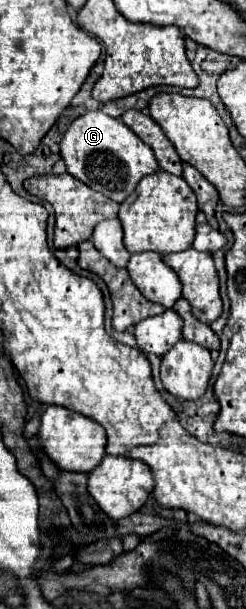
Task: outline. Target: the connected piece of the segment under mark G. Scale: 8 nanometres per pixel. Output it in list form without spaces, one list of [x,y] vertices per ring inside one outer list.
[[[102,111],[86,113],[66,129],[60,141],[60,155],[66,161],[70,175],[116,203],[126,201],[142,177],[160,169],[154,151],[144,145],[144,141],[136,137],[120,119]]]

